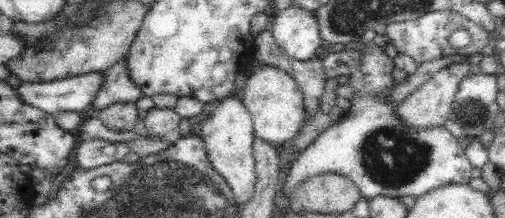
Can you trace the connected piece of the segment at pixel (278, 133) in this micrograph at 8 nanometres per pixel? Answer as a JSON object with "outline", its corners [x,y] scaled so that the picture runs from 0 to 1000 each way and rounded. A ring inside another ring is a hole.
{"outline":[[[535,294],[503,317],[491,349],[481,472],[501,550],[505,624],[519,633],[539,670],[578,647],[600,587],[602,445],[590,381],[568,335]]]}

